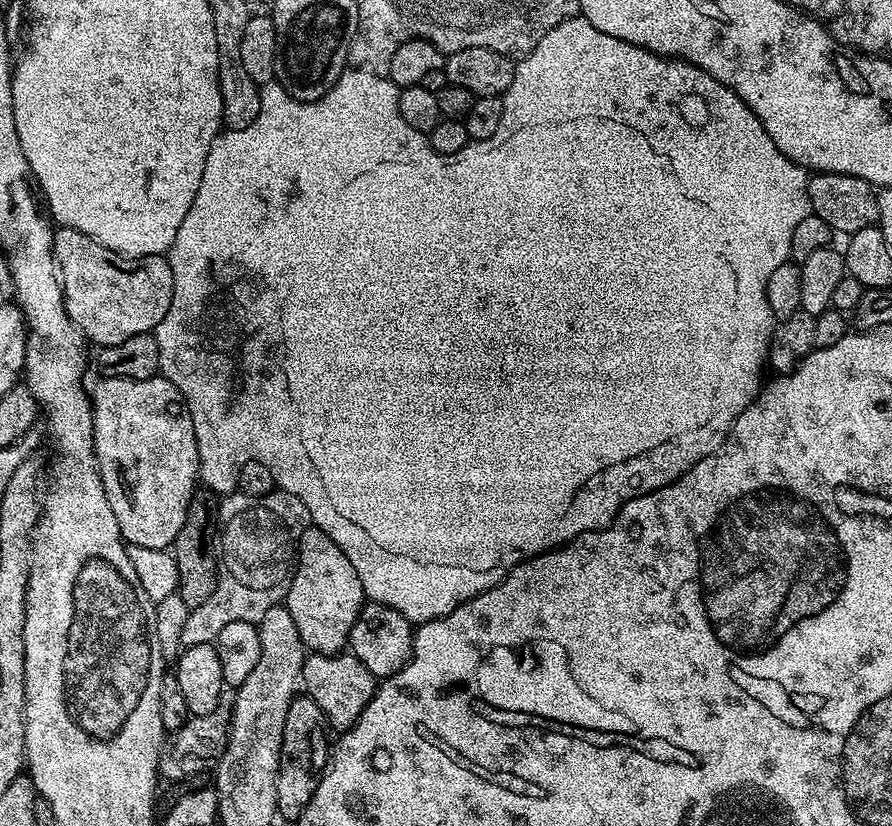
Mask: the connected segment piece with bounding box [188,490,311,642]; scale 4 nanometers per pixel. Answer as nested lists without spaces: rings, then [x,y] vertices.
[[[237,490],[221,497],[217,525],[216,589],[188,614],[188,628],[196,628],[195,639],[200,642],[214,638],[230,622],[258,622],[270,609],[285,603],[301,536],[311,520],[306,504],[289,492],[274,490],[266,496],[250,497]]]

